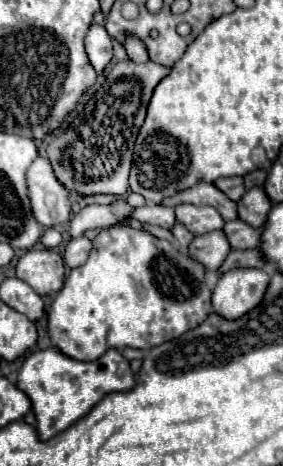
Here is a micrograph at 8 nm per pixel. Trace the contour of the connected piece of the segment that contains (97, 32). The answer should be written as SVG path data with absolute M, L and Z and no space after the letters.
M92 25L86 35L86 53L96 73L102 73L112 59L112 39L102 25Z

